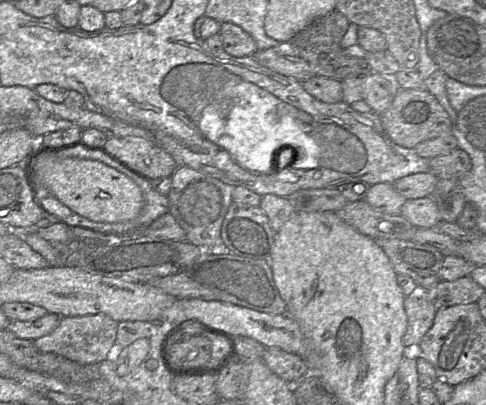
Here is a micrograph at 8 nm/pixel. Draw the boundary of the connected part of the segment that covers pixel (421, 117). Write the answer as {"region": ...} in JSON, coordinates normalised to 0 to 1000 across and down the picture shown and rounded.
{"region":[[[817,212],[815,235],[802,264],[782,281],[792,328],[817,358],[854,365],[862,353],[914,333],[928,333],[930,306],[920,274],[874,217],[825,220]]]}

